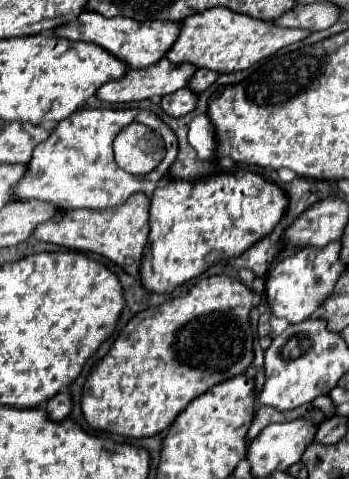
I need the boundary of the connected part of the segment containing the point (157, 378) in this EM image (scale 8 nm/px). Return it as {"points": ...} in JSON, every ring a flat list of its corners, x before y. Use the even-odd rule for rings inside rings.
{"points":[[218,274,218,276,210,276,210,278,204,278,200,282,196,282,186,296,180,296,180,298,174,298,174,300,168,300,156,308,148,308,140,314,136,314,126,326,124,330,120,332,118,340,114,342,114,346,110,348,108,356,104,360,100,360,92,374,88,376,86,380,86,386,84,386,84,394,82,394,82,412,84,412,84,418,88,420,90,426,98,428,98,430,114,430,116,434,122,434,122,436,128,436,128,438,144,438,144,436,154,436,154,434,160,434,162,430,166,430,174,420,176,416,194,400,198,398,200,394,204,394,206,390,210,390,212,386,216,386,218,382,224,382,226,378,232,378,232,376,238,376,238,374,244,374,248,370,248,366,252,364,254,360,254,332,250,328,250,310,252,308,258,308,260,306,260,300,262,296,254,290,250,290,246,284,242,284,238,278,228,278,224,274],[132,368,134,370,134,382,128,386,122,384,122,378,124,378,124,372]]}

